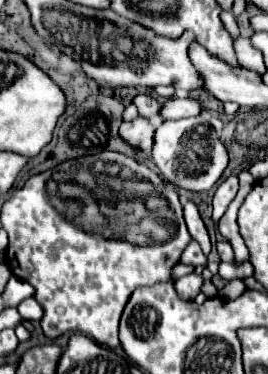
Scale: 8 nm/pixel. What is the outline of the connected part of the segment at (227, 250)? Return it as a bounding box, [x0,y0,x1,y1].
[217,240,234,262]

